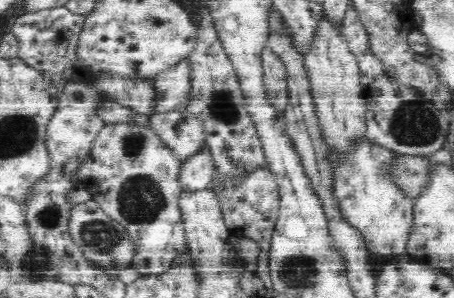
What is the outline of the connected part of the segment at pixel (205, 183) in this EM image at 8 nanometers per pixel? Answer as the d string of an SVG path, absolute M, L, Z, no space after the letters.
M208 147L187 158L181 164L179 183L184 194L196 194L212 189L215 168Z

